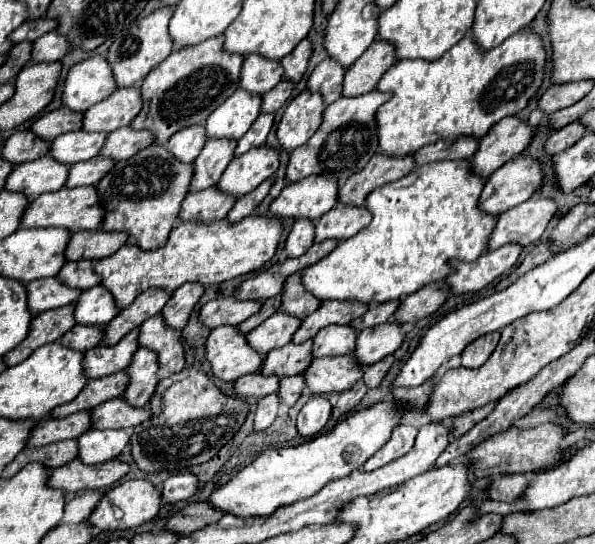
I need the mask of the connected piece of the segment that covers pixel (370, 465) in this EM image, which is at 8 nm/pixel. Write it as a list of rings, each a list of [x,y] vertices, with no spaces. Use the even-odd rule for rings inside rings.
[[[400,423],[398,427],[394,427],[388,443],[378,449],[366,463],[364,463],[364,471],[374,471],[374,469],[380,469],[392,461],[396,461],[398,457],[406,455],[412,447],[414,447],[414,437],[416,437],[416,427],[412,425],[406,425],[406,423]]]

